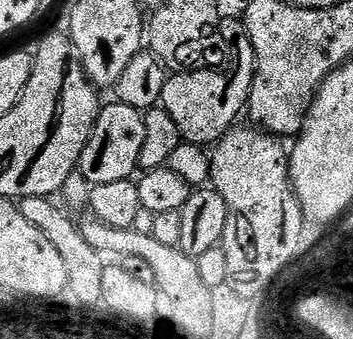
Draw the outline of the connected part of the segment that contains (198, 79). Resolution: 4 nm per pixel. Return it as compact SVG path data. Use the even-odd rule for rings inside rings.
M224 16L217 30L218 36L231 50L223 69L196 67L190 71L176 72L168 76L163 88L161 107L177 123L180 138L189 145L211 147L227 135L228 130L247 108L247 100L255 78L255 56L253 45L242 20Z

